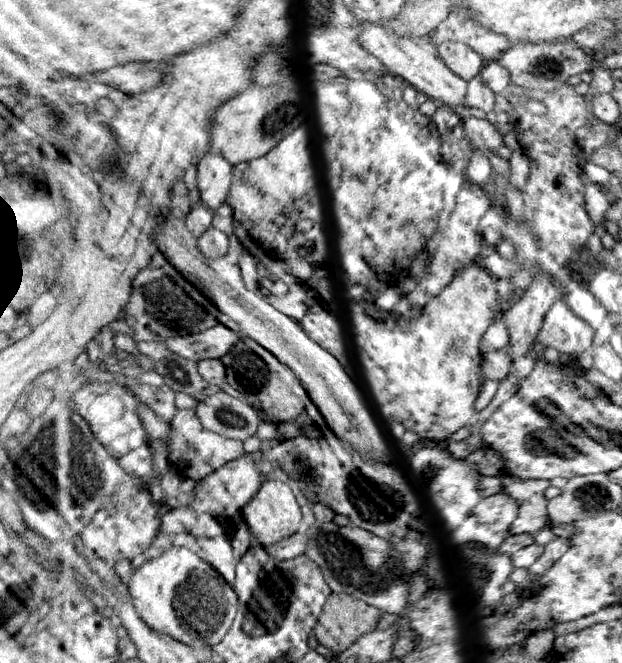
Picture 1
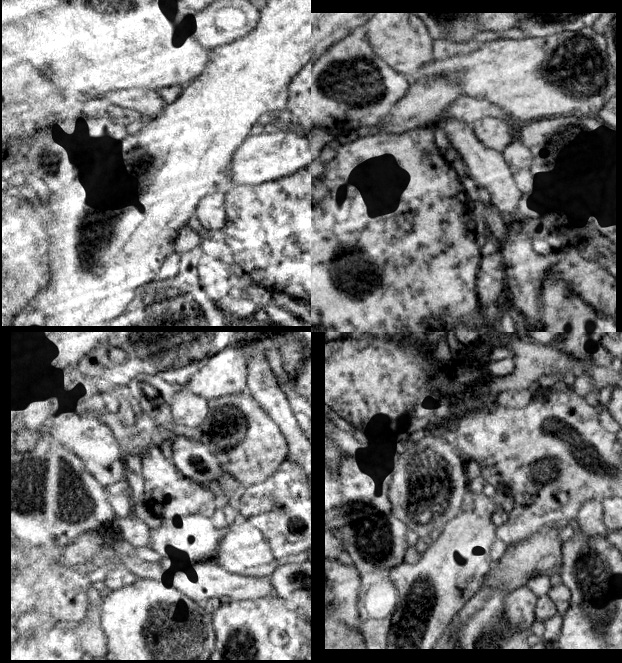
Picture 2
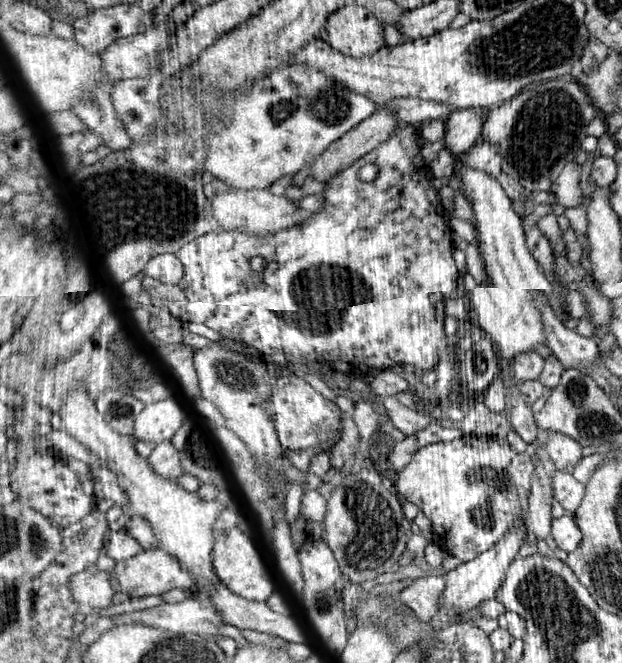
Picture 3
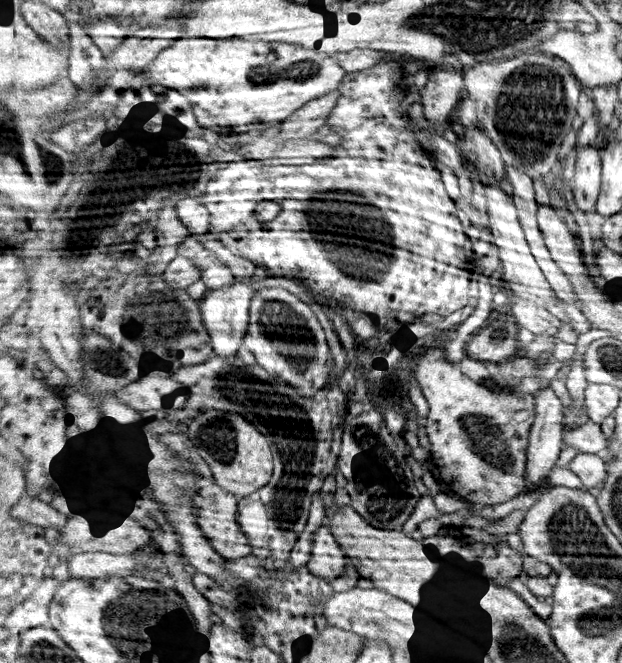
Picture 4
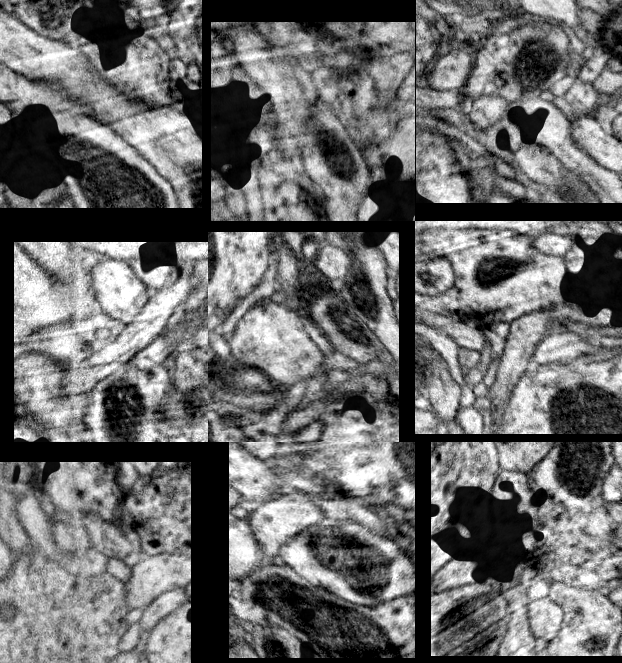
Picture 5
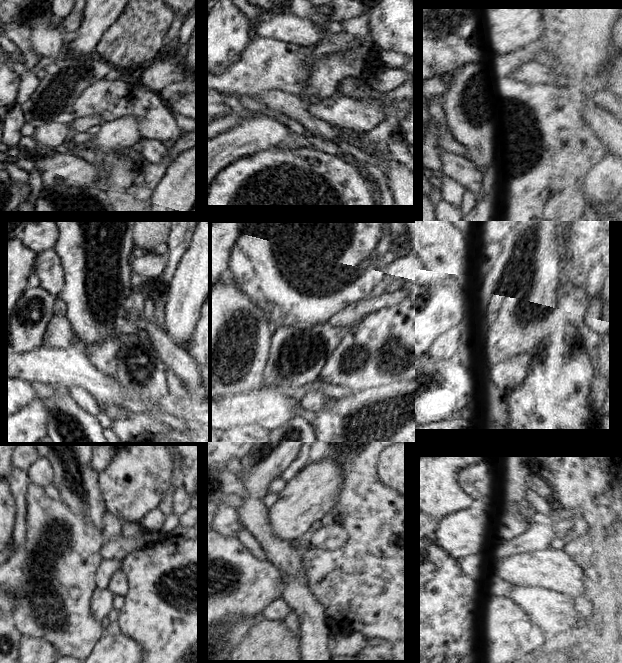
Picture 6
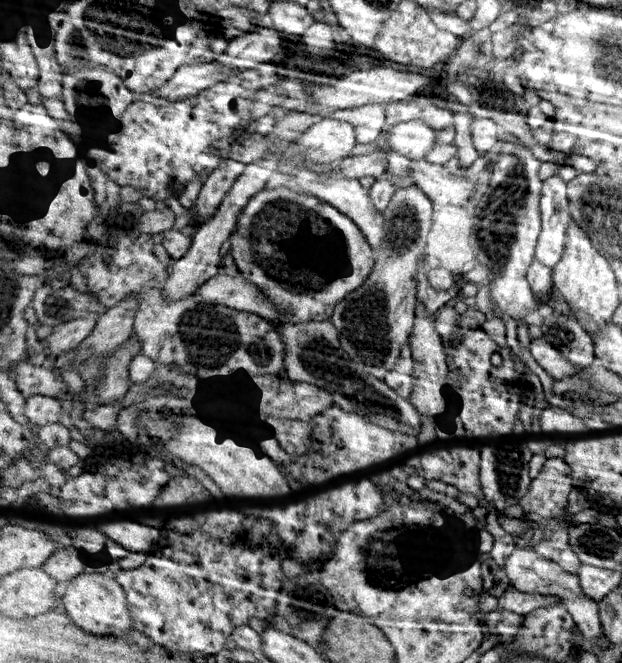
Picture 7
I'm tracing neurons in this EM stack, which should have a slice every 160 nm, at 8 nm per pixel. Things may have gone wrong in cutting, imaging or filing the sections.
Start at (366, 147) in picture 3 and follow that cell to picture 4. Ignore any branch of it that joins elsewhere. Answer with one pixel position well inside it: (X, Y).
(301, 123)

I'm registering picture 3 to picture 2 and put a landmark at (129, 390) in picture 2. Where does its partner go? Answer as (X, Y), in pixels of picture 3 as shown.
(101, 425)

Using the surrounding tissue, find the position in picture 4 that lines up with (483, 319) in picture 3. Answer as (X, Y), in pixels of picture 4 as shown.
(511, 292)

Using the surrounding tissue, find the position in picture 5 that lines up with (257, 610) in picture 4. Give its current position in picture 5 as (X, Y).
(564, 558)

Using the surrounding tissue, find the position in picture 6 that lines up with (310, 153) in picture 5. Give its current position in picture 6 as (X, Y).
(534, 333)

